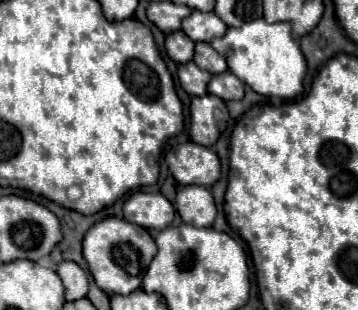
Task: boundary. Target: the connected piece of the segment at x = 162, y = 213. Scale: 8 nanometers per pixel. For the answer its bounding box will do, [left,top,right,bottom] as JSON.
[124,193,174,233]

